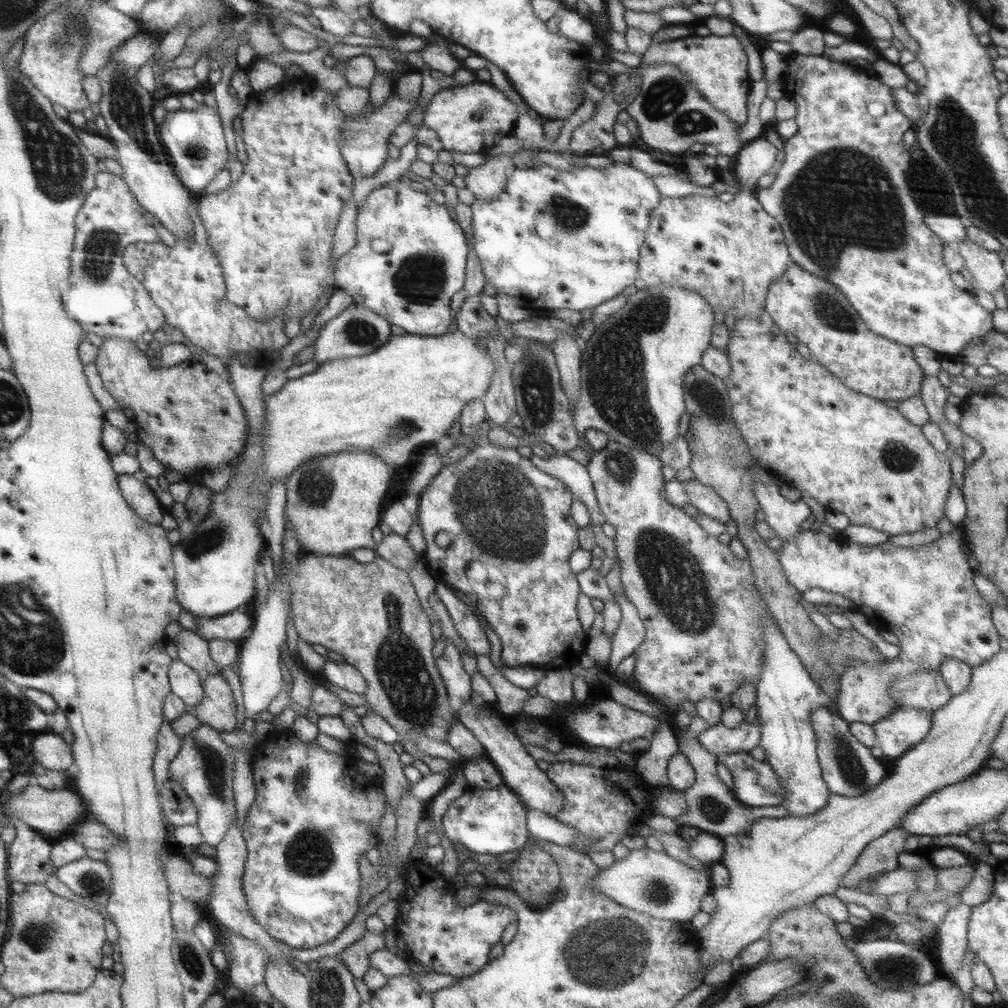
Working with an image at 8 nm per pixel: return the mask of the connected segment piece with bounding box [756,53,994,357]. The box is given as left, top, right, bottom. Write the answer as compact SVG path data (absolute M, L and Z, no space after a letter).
M792 53L787 57L787 64L784 88L787 95L796 102L797 113L793 119L797 122L797 131L792 138L784 140L785 158L783 164L777 167L777 175L773 185L770 188L759 188L756 198L764 210L770 213L770 216L778 219L781 224L792 262L802 267L806 272L825 278L836 288L839 288L839 291L850 301L851 306L858 311L860 318L874 334L908 347L927 346L944 357L954 354L960 355L963 348L971 340L983 339L991 330L994 330L993 313L985 310L972 297L972 292L962 290L954 285L950 279L950 269L944 260L944 242L926 226L922 210L912 196L912 190L910 190L906 179L906 171L912 162L912 158L903 143L903 134L913 128L912 120L898 108L893 89L880 82L876 76L873 78L866 75L849 62L832 62L824 55Z

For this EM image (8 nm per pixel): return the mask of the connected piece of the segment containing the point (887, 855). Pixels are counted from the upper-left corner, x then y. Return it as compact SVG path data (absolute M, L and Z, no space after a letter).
M904 827L889 830L884 836L874 839L858 857L857 863L844 876L841 886L858 888L866 877L894 871L898 854L906 851L906 840L911 834Z

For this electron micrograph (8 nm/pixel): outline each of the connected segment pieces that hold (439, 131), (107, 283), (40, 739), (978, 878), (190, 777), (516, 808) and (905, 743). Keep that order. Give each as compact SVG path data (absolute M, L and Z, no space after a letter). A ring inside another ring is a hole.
M478 81L466 86L449 86L433 95L424 109L423 123L439 136L445 150L484 153L499 138L512 134L517 120L516 104L493 84Z
M98 171L96 186L88 193L84 205L75 218L75 241L71 254L71 267L69 277L62 284L61 299L66 312L85 330L94 332L103 339L120 337L126 340L138 340L144 332L154 333L166 324L166 317L162 309L154 302L146 287L133 274L129 273L123 263L124 249L134 242L147 242L156 244L162 242L154 223L152 215L138 204L132 196L126 181L110 173Z
M49 731L34 736L33 755L47 770L67 771L75 762L71 744L61 734Z
M984 862L978 863L972 883L960 894L963 904L972 908L985 904L992 897L994 882L993 866Z
M201 724L192 732L188 732L181 737L180 742L181 746L169 764L169 776L181 784L198 809L196 824L204 843L218 846L237 820L233 789L235 756L231 746L224 742L221 732L207 724Z
M504 782L496 788L469 786L459 798L450 802L442 817L442 830L452 843L460 842L478 854L497 855L506 851L520 851L530 837L527 809L520 797Z
M900 708L873 724L883 756L898 758L910 747L926 738L931 729L933 712Z

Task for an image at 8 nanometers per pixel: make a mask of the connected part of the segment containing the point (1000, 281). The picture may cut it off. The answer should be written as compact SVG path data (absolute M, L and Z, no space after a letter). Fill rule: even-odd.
M967 236L961 240L957 249L964 257L974 288L993 293L1002 287L1006 280L1006 271L1001 254L972 242Z

